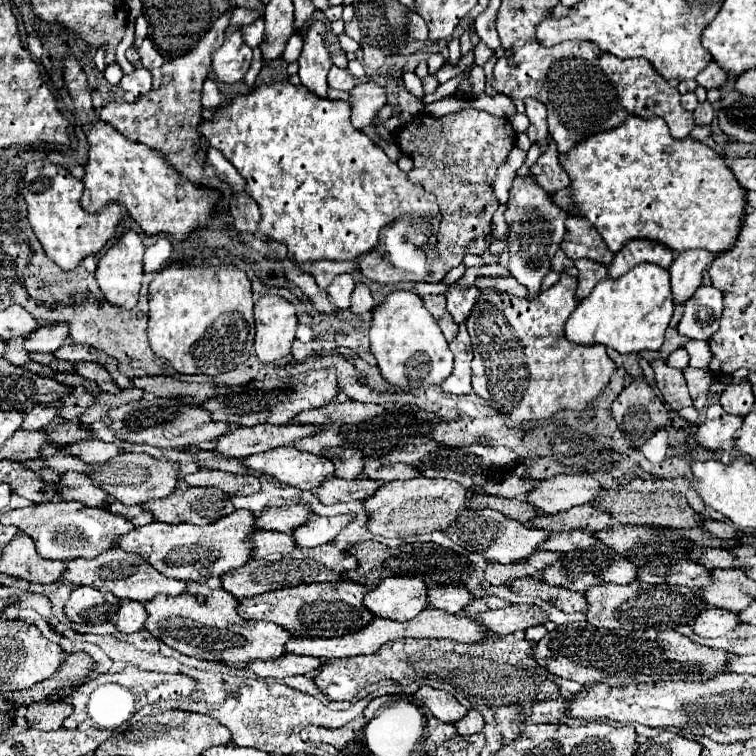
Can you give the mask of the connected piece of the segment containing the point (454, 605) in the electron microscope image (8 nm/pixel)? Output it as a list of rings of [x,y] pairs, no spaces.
[[[436,586],[428,590],[428,602],[432,608],[446,610],[448,614],[460,612],[472,600],[464,586]]]

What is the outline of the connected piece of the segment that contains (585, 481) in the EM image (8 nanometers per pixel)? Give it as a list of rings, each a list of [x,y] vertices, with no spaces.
[[[556,474],[534,486],[526,502],[542,514],[556,514],[586,504],[602,492],[598,482],[586,474]]]

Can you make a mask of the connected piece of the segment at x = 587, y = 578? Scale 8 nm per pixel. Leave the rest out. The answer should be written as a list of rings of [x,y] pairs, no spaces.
[[[598,542],[594,548],[586,548],[586,550],[572,550],[562,554],[552,566],[546,566],[546,570],[542,570],[542,574],[538,576],[538,580],[550,584],[550,586],[562,586],[568,590],[576,590],[576,592],[584,592],[590,586],[596,584],[606,584],[606,582],[614,582],[614,584],[628,584],[636,580],[636,566],[632,562],[628,562],[626,558],[622,558],[620,554],[612,552],[608,546],[604,546],[602,542]]]

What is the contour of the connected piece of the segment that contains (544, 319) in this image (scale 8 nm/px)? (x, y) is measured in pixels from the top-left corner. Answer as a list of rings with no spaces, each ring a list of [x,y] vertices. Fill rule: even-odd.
[[[564,274],[556,286],[540,292],[540,296],[534,300],[494,294],[494,306],[502,310],[506,326],[518,334],[522,354],[526,354],[526,370],[530,370],[530,378],[526,378],[526,394],[518,398],[518,406],[514,406],[514,410],[508,414],[518,426],[544,422],[560,410],[586,410],[586,406],[608,386],[616,370],[616,364],[606,354],[604,346],[580,346],[564,338],[562,326],[578,304],[574,294],[576,286],[578,280]]]

